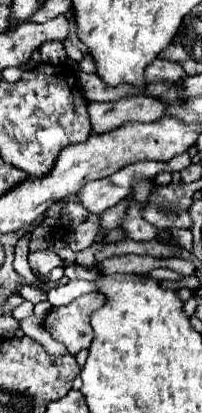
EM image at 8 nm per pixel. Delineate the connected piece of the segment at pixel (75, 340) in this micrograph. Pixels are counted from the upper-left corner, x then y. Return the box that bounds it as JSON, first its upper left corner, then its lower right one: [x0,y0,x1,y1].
[43,292,105,356]

